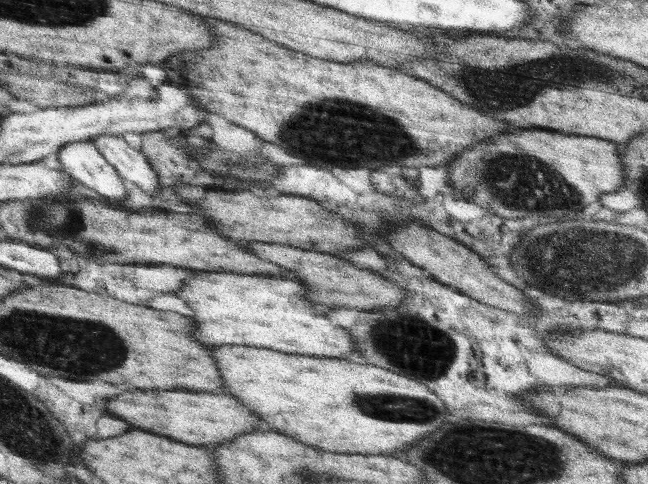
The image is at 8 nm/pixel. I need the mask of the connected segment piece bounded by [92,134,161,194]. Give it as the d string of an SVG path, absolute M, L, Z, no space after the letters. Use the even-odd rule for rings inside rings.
M100 134L92 142L120 176L150 194L160 194L160 182L156 171L150 166L145 155L130 147L122 135Z

